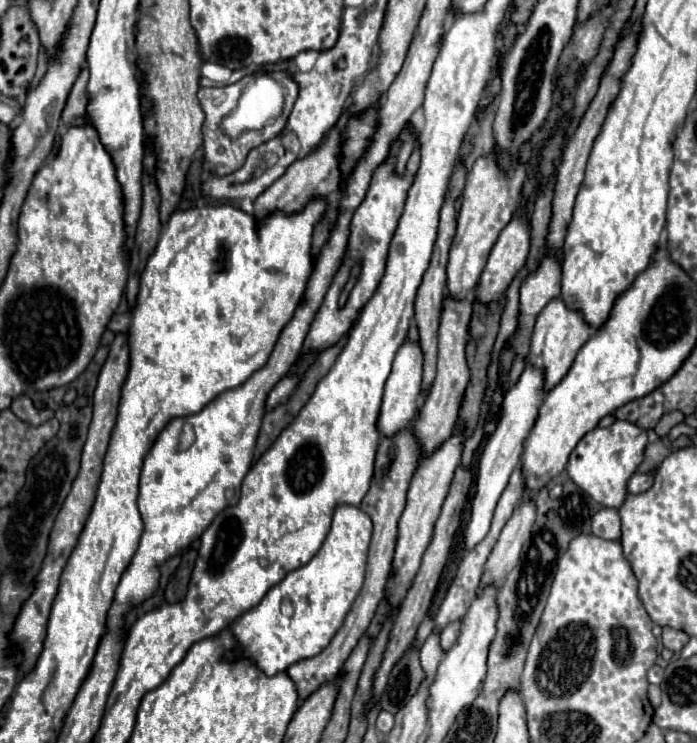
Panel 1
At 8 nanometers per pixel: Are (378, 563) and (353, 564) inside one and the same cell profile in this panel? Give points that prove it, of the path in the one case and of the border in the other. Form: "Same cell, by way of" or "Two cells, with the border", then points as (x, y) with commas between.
Two cells, with the border (345, 618), (363, 587), (368, 562), (368, 551), (372, 538), (372, 521), (370, 521), (369, 515), (365, 514), (364, 510), (361, 510)

